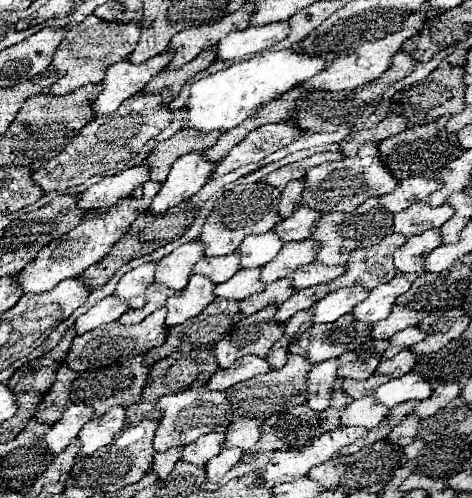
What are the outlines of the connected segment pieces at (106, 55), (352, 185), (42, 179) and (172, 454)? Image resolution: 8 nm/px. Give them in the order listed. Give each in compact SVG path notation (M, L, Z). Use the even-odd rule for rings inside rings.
M88 16L82 24L66 28L66 38L62 40L60 48L54 52L54 60L52 60L52 66L64 76L54 82L52 94L68 94L70 90L82 88L86 84L100 84L108 66L126 60L130 52L134 52L138 38L140 38L138 24L106 22L98 16Z
M364 144L360 152L352 158L344 158L338 162L328 162L322 166L314 166L306 174L306 190L302 196L302 204L320 212L354 212L360 204L364 204L372 196L390 194L394 186L398 186L398 178L390 176L386 166L382 166L382 156L378 154L376 144Z
M136 94L122 102L114 116L98 116L88 122L82 132L72 138L70 144L66 144L66 150L50 158L40 170L34 172L34 182L38 182L44 192L64 192L66 188L84 184L96 174L104 176L124 170L128 168L128 162L138 156L142 146L156 138L172 120L172 110L168 104L164 104L162 94Z
M172 446L164 452L158 452L154 456L154 464L152 464L152 472L156 472L162 480L168 478L170 470L174 468L174 464L182 458L182 446Z

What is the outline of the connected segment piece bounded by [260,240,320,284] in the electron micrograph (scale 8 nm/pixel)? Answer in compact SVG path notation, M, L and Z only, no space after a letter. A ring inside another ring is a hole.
M314 240L288 242L272 262L262 266L262 278L260 280L264 284L270 284L274 280L290 276L298 266L312 264L316 260L318 246L320 246L320 242L314 242Z

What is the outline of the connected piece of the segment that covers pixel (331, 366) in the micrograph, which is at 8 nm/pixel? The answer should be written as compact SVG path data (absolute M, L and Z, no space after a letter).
M336 358L312 366L310 376L308 376L310 386L306 390L308 406L312 410L322 412L330 406L330 394L332 394L332 390L336 390L340 386L338 368L340 368L340 362Z

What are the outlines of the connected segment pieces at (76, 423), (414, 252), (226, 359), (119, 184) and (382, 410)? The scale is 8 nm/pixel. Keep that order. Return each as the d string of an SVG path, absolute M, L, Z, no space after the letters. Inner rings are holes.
M72 404L60 422L56 422L52 426L52 430L46 434L44 442L52 452L62 452L66 446L70 446L76 438L78 432L82 430L82 426L86 422L90 422L94 418L94 408L90 408L88 404Z
M426 230L420 236L408 238L408 242L394 254L394 264L398 272L422 274L424 256L442 244L442 234L438 230Z
M270 306L242 318L234 330L230 330L230 334L216 344L216 360L222 368L230 368L246 354L266 358L270 348L284 336L284 324L274 322L274 310L278 310L278 306Z
M134 166L120 174L106 176L98 184L90 186L86 192L80 194L78 208L94 210L94 208L108 208L114 206L122 198L130 198L134 190L150 180L148 166Z
M374 396L358 398L352 400L344 410L342 410L342 424L344 426L364 426L364 428L374 428L378 426L386 416L390 414L390 408L382 406Z

